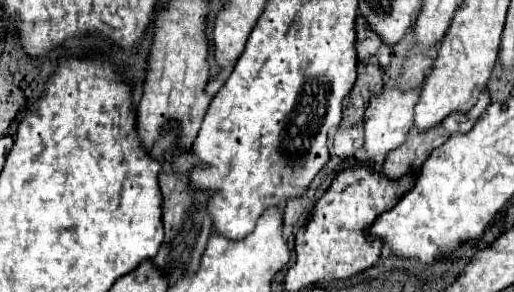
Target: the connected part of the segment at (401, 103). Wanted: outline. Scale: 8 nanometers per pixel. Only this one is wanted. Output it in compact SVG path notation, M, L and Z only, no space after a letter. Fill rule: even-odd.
M390 86L390 88L382 88L380 94L370 96L370 104L364 114L364 132L366 132L364 150L370 156L386 156L406 140L406 134L414 126L414 106L418 104L420 92L422 86L418 86L418 90L406 90L406 94L402 94L398 86Z

